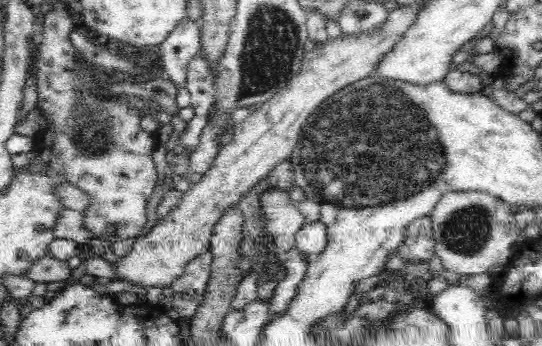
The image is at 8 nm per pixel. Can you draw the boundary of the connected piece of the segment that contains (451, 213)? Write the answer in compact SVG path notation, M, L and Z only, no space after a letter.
M446 192L429 218L435 253L441 258L444 269L466 277L488 272L491 266L505 267L517 234L521 232L514 207L488 192Z

